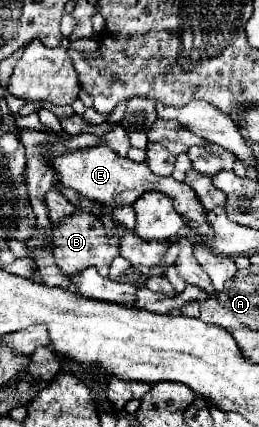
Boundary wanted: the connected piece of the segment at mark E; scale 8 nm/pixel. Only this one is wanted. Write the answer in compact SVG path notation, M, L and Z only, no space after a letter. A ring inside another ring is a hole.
M43 143L39 145L43 151L43 157L47 161L47 165L55 171L57 175L57 185L61 187L71 187L77 193L81 193L83 197L89 197L93 201L105 203L109 207L123 207L123 205L131 205L135 199L139 199L145 191L157 189L163 191L167 195L171 195L177 203L179 213L183 213L183 217L189 219L189 225L199 229L199 233L209 233L209 225L205 221L205 209L199 205L195 193L191 193L191 187L187 183L179 183L173 177L161 177L151 173L149 165L143 163L135 163L127 157L117 155L113 149L107 149L105 145L101 147L85 147L85 149L67 149L61 155L53 153L53 143Z

